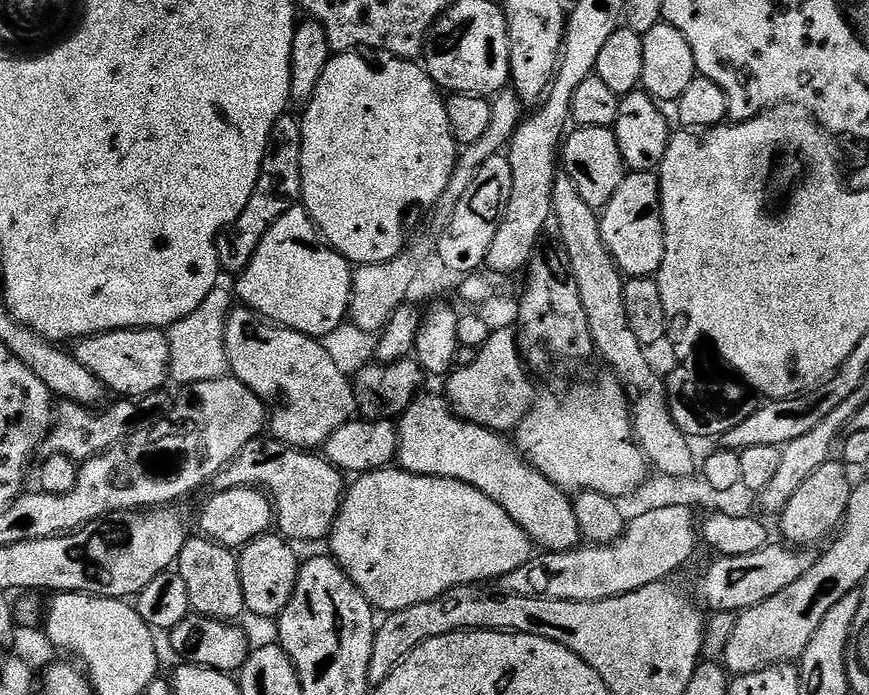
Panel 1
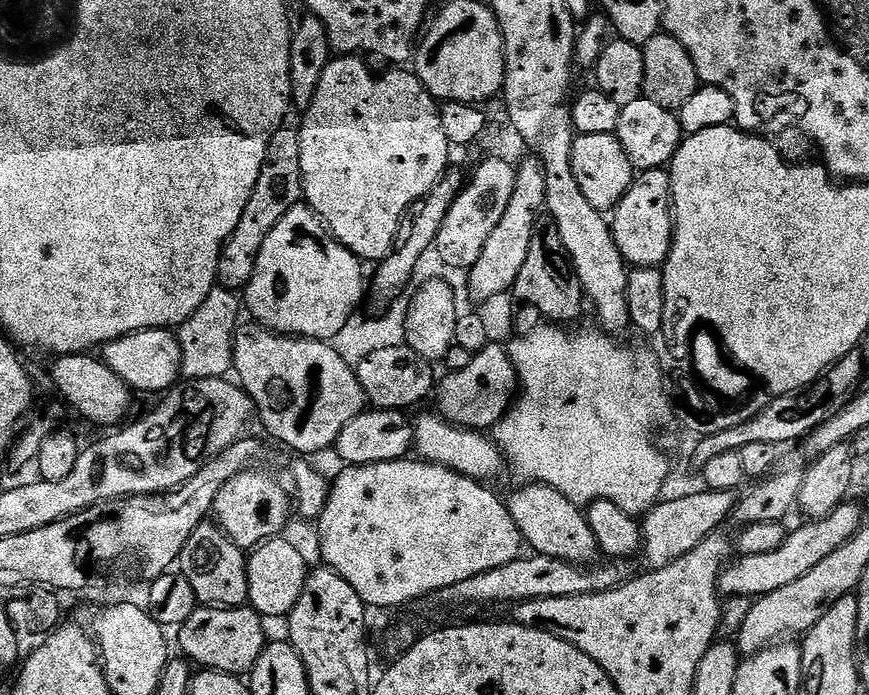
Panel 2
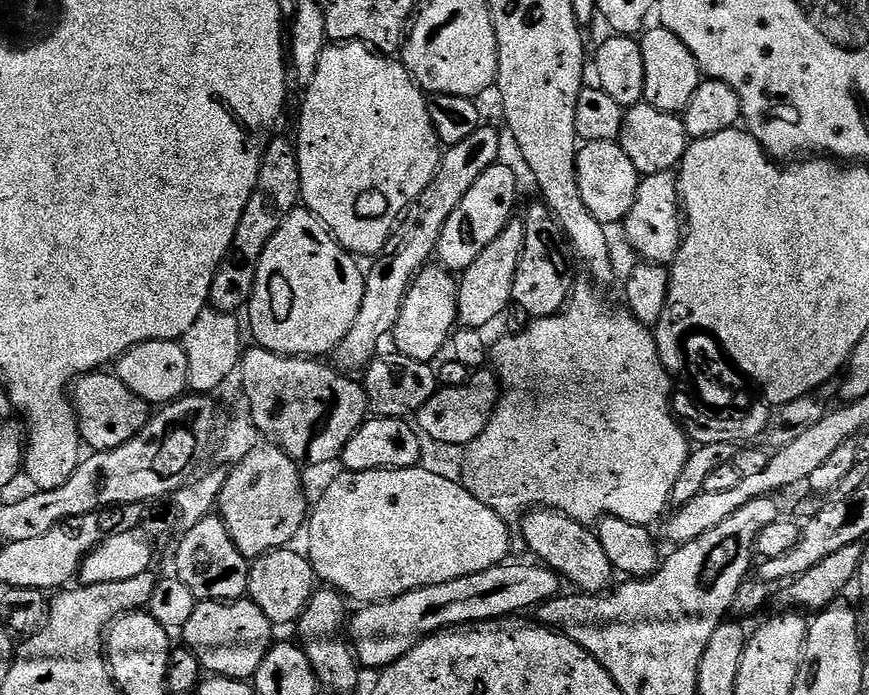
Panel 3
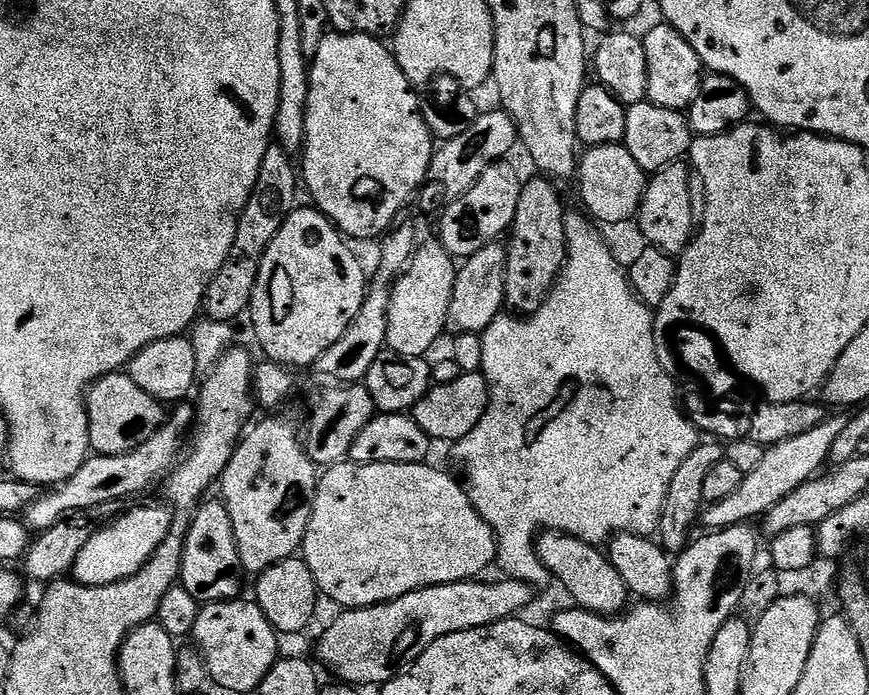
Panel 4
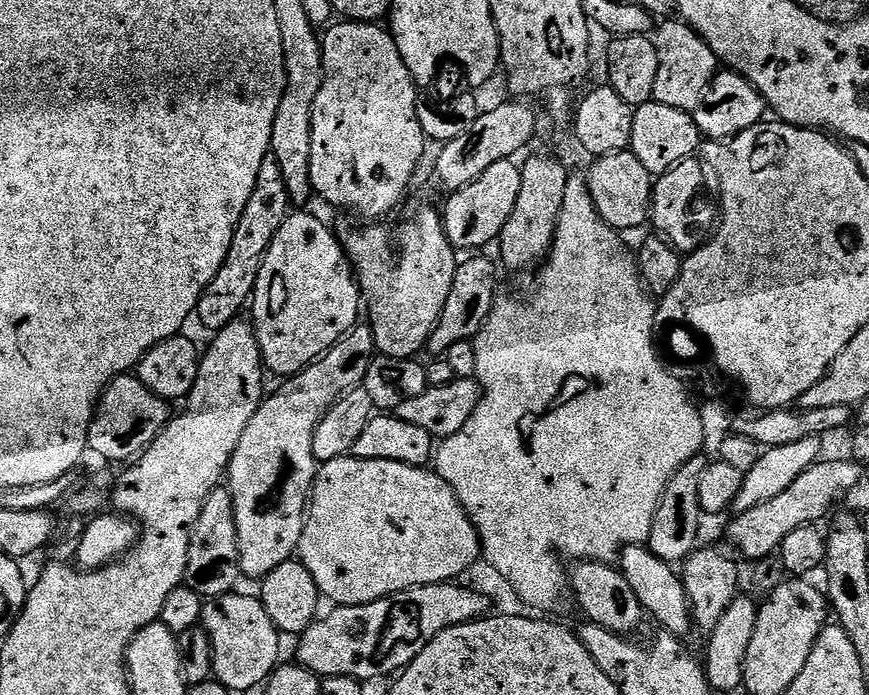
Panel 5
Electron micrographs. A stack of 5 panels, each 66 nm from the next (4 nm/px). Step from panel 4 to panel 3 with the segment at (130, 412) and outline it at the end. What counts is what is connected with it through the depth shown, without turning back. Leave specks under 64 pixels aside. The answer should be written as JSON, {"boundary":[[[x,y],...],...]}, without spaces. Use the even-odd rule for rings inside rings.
{"boundary":[[[108,370],[86,372],[83,376],[75,377],[70,388],[72,407],[76,409],[76,421],[80,427],[80,438],[85,445],[89,444],[92,452],[105,452],[108,448],[114,448],[117,444],[125,442],[136,435],[150,420],[150,408],[143,400],[138,399],[134,390],[126,386],[116,375]]]}

